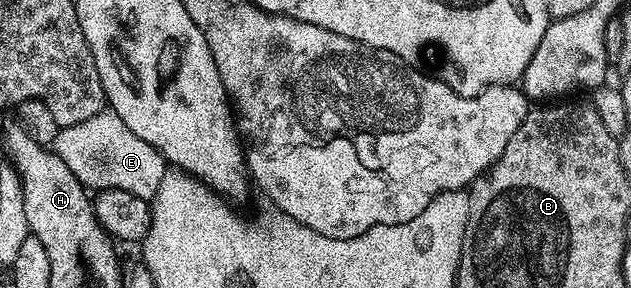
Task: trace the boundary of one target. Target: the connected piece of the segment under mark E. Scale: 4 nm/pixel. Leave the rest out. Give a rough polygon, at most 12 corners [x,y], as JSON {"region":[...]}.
{"region":[[108,108],[50,146],[81,184],[152,202],[162,153]]}

